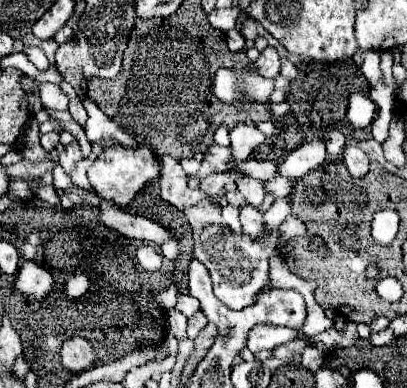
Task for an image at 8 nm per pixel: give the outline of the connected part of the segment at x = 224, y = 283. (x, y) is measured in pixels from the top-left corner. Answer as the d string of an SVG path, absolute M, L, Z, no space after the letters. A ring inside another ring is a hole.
M287 216L287 220L269 234L267 240L251 240L247 236L237 236L227 226L205 224L201 238L195 242L193 256L205 264L213 278L215 296L229 308L241 310L255 302L255 296L269 284L269 258L277 256L285 240L305 234L305 222L297 216Z

